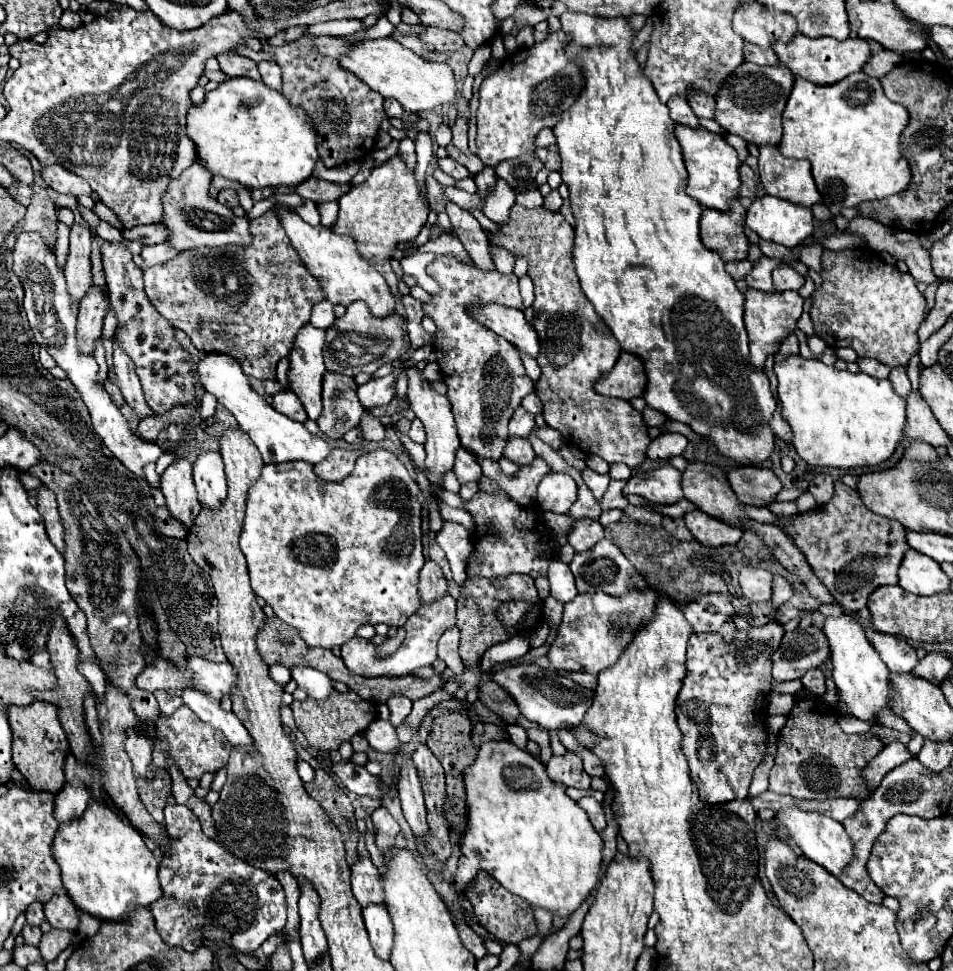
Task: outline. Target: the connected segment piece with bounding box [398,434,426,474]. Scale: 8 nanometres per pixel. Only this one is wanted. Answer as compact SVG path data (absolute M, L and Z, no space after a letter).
M398 434L399 440L403 443L408 453L412 456L415 461L415 464L424 474L424 460L426 457L424 445L414 443L406 434Z

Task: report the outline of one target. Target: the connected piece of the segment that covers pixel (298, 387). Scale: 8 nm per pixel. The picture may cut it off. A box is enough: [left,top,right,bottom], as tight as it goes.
[288,324,326,420]

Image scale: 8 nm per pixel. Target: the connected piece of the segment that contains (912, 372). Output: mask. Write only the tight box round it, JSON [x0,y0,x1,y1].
[907,356,920,391]

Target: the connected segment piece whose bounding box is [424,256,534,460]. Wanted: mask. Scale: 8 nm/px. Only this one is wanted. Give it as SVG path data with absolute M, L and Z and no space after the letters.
M436 256L436 260L426 268L426 272L440 284L440 292L434 296L434 300L430 304L424 304L424 312L428 316L434 318L438 330L436 330L436 360L440 364L442 370L442 378L448 386L446 398L450 394L450 404L452 404L452 414L456 420L456 428L458 428L458 438L460 444L474 454L478 460L490 458L490 460L500 460L502 458L502 450L506 446L506 438L508 438L508 422L514 414L514 410L520 406L522 398L530 392L534 392L534 382L526 376L526 370L522 366L522 360L516 352L516 348L496 336L494 332L490 332L488 328L480 326L476 320L472 320L472 316L468 316L466 306L468 304L476 304L476 302L496 302L496 304L504 304L504 306L512 306L512 308L522 308L522 298L518 292L518 278L514 274L498 274L496 270L492 272L482 272L478 270L474 264L462 264L452 256Z

